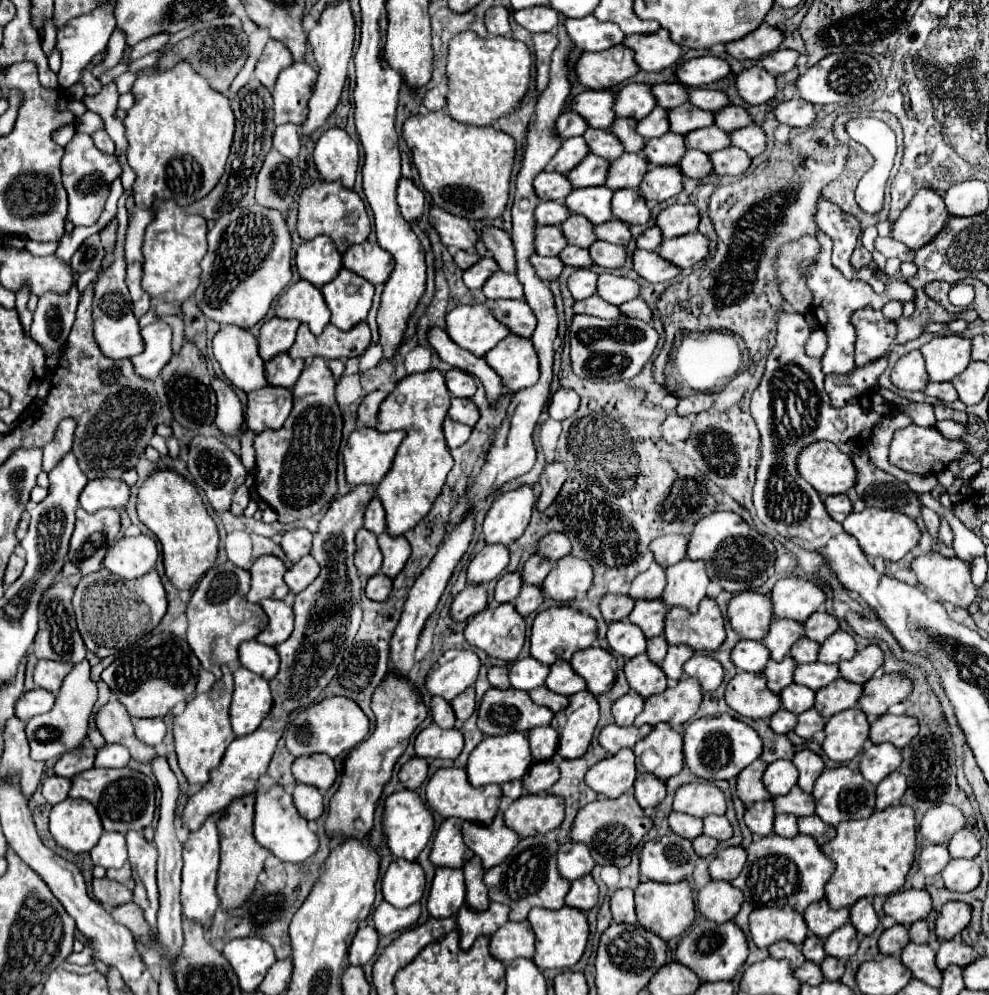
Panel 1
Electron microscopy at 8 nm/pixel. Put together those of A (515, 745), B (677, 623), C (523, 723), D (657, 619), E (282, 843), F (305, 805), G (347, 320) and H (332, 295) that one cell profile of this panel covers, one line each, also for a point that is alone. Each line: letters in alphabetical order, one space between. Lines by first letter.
A
B
C
D
E
F
G H

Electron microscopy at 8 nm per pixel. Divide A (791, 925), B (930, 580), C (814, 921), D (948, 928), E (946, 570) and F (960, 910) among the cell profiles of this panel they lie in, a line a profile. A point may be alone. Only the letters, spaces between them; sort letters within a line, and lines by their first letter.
A
B E
C
D F

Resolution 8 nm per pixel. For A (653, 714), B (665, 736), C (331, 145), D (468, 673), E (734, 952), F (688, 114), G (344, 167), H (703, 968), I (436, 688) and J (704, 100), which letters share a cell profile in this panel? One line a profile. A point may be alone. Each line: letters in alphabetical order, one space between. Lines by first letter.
A
B
C G
D I
E H
F
J

